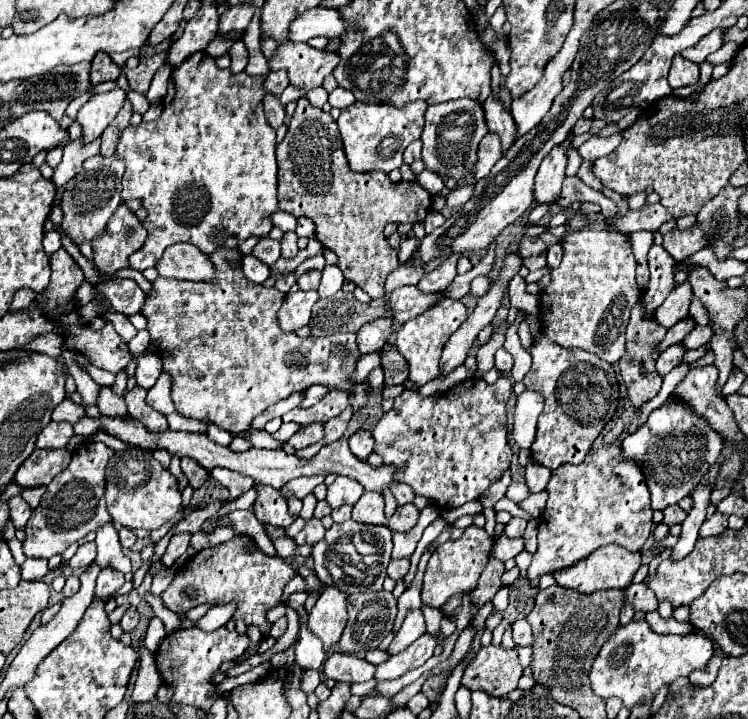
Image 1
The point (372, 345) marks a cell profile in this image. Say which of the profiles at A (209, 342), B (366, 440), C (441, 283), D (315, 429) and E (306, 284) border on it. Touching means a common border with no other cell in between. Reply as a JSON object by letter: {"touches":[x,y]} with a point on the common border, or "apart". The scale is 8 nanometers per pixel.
{"A":{"touches":[357,345]},"B":"apart","C":"apart","D":"apart","E":"apart"}

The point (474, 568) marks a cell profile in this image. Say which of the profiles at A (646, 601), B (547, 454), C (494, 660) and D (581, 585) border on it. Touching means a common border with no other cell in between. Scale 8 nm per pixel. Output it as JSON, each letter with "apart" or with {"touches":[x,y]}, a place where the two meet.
{"A":"apart","B":"apart","C":"apart","D":"apart"}

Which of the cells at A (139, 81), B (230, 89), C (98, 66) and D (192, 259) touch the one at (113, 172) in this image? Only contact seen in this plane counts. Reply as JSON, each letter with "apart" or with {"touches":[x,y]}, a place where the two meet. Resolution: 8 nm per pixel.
{"A":"apart","B":{"touches":[122,175]},"C":"apart","D":"apart"}

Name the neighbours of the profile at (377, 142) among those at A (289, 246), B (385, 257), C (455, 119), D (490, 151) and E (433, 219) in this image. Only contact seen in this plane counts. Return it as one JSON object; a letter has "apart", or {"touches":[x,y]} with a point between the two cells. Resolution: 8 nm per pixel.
{"A":"apart","B":{"touches":[348,161]},"C":{"touches":[423,122]},"D":"apart","E":"apart"}

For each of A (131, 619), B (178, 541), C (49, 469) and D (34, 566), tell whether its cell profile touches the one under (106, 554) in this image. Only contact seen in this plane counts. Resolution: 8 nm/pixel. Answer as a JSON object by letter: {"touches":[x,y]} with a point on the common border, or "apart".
{"A":"apart","B":"apart","C":"apart","D":"apart"}

